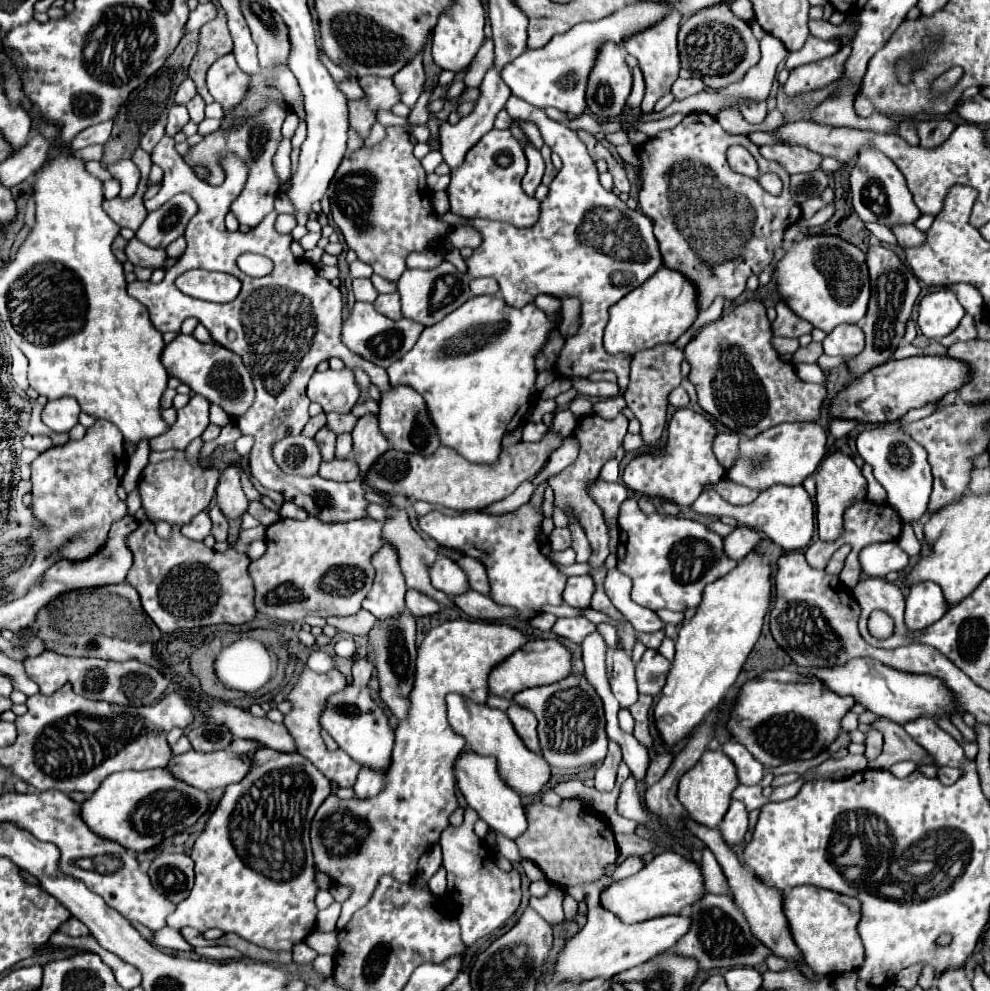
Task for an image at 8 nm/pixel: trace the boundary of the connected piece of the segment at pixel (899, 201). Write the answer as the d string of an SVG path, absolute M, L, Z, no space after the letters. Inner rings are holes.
M862 148L856 158L856 166L850 174L850 190L854 210L862 222L878 222L882 226L898 226L898 224L914 224L920 218L920 210L912 202L912 194L906 186L904 174L896 168L890 158L872 148Z

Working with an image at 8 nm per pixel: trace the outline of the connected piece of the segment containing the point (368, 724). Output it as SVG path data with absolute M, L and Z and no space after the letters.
M338 694L340 698L328 698L328 704L322 712L322 728L328 730L328 734L336 740L338 748L344 750L350 758L354 758L360 766L368 766L370 770L378 770L378 772L386 772L390 768L390 754L392 754L392 746L394 746L394 732L392 726L388 722L388 718L384 716L384 712L372 702L370 694Z

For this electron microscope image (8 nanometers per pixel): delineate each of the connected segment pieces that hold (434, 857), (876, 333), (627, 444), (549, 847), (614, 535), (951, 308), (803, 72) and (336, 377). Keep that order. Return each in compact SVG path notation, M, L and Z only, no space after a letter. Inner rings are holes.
M440 846L430 848L430 852L422 854L422 858L418 860L418 868L420 868L424 880L430 880L430 878L438 872L438 866L442 866L442 852L440 852Z
M870 246L866 252L866 266L868 266L868 274L870 274L872 294L870 294L868 312L866 312L864 320L860 322L860 328L866 336L866 348L862 350L862 354L858 354L856 358L852 358L848 362L848 368L854 372L854 376L862 376L870 368L890 360L900 338L904 336L906 320L910 318L912 306L920 294L920 284L918 284L916 276L898 258L898 254L894 250L888 250L886 246Z
M628 432L626 438L624 438L624 450L626 450L626 452L632 452L632 454L634 454L634 452L638 452L638 450L642 448L642 444L644 444L644 442L642 442L642 436L640 436L640 434L630 434L630 432Z
M564 800L560 808L550 808L542 802L534 802L526 810L526 816L528 830L518 838L520 854L538 864L546 878L560 890L602 878L604 868L614 864L618 858L618 848L608 820L600 814L594 816L588 808L582 810L578 802Z
M596 480L588 486L588 494L594 496L596 504L604 510L606 514L606 522L610 522L610 538L618 540L618 530L616 530L616 514L618 514L618 506L620 502L628 496L628 490L622 484L610 484L604 480Z
M942 288L920 300L918 326L924 336L940 340L958 326L964 314L966 312L960 306L956 294L948 288Z
M844 42L840 46L840 50L836 54L832 54L830 58L818 60L814 64L804 64L800 68L794 68L790 72L788 82L784 84L784 94L788 98L796 98L800 94L808 94L820 88L826 88L828 84L836 82L838 76L842 74L842 64L846 62L848 54L850 54L850 42Z
M342 368L342 370L326 370L326 372L316 372L310 382L308 382L308 398L312 402L318 402L324 412L350 412L352 406L358 402L360 398L360 386L354 378L354 372L350 368Z

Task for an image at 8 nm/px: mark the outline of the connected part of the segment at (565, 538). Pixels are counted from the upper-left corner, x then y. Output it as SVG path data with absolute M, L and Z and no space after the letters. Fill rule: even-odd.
M554 528L548 536L552 550L566 550L570 546L570 530L568 528Z

